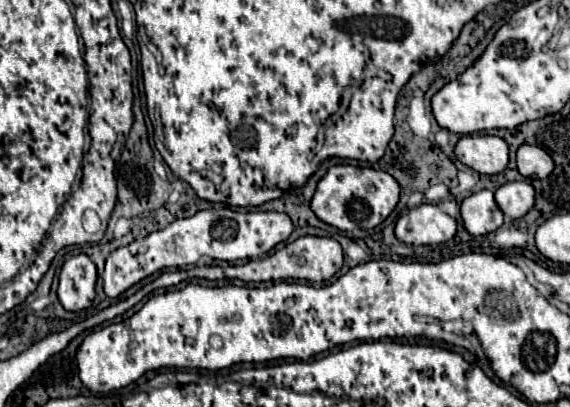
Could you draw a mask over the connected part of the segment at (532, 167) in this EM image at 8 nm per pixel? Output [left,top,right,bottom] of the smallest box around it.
[516,144,554,178]

